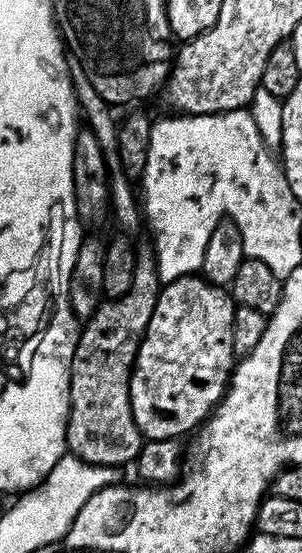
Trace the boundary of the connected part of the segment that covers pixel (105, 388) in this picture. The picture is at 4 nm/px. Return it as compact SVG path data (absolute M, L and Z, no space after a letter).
M140 247L135 253L133 266L133 282L129 290L116 300L104 299L97 310L82 325L77 342L77 350L73 350L71 363L71 405L67 419L67 452L87 463L103 464L105 467L124 466L136 459L145 438L139 433L137 422L133 418L131 399L129 398L129 382L131 371L135 365L135 355L143 341L145 330L149 326L149 318L153 318L153 306L157 306L161 281L154 247Z

